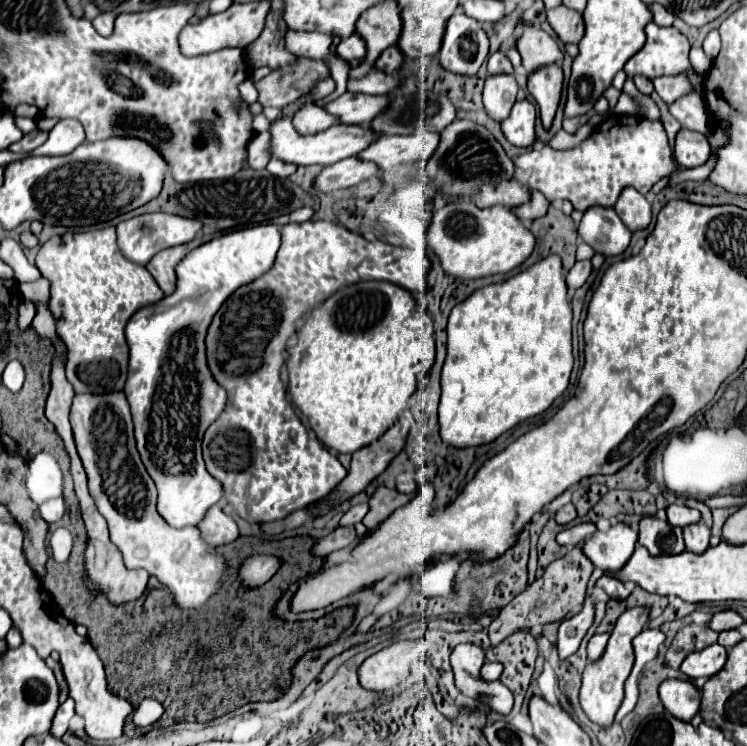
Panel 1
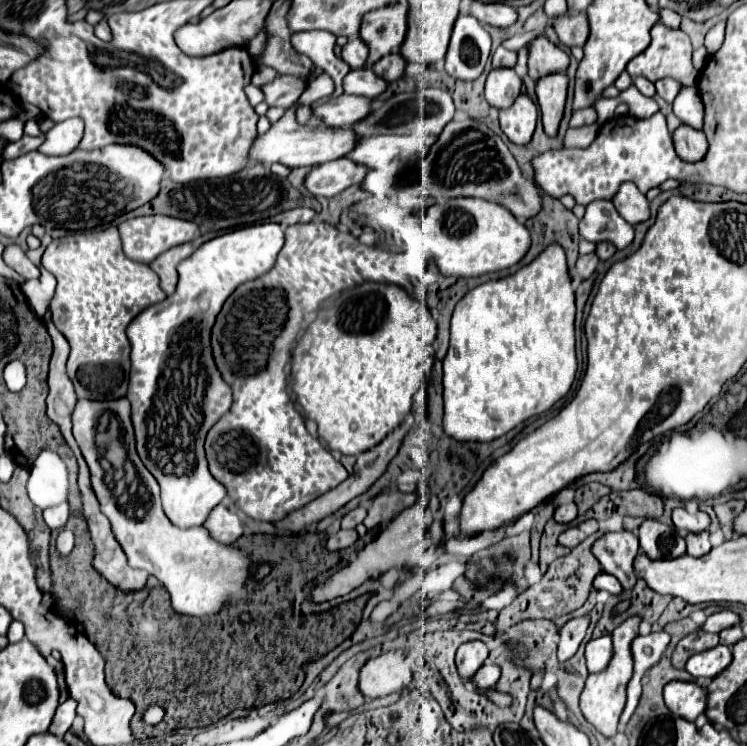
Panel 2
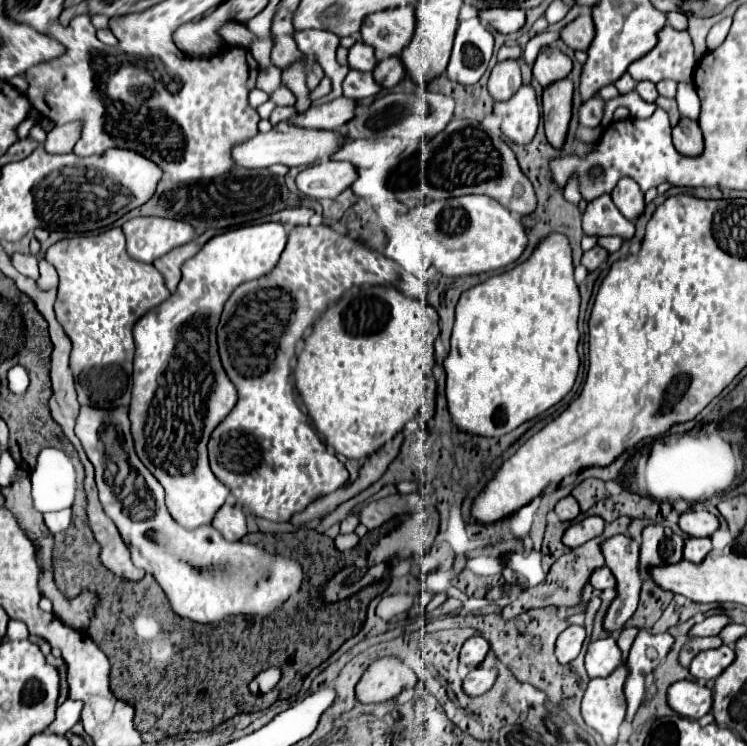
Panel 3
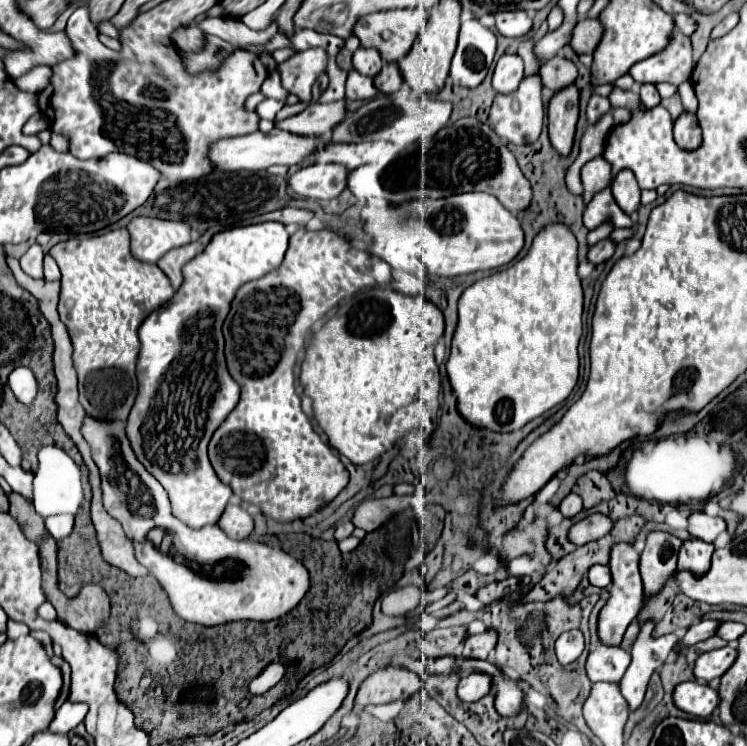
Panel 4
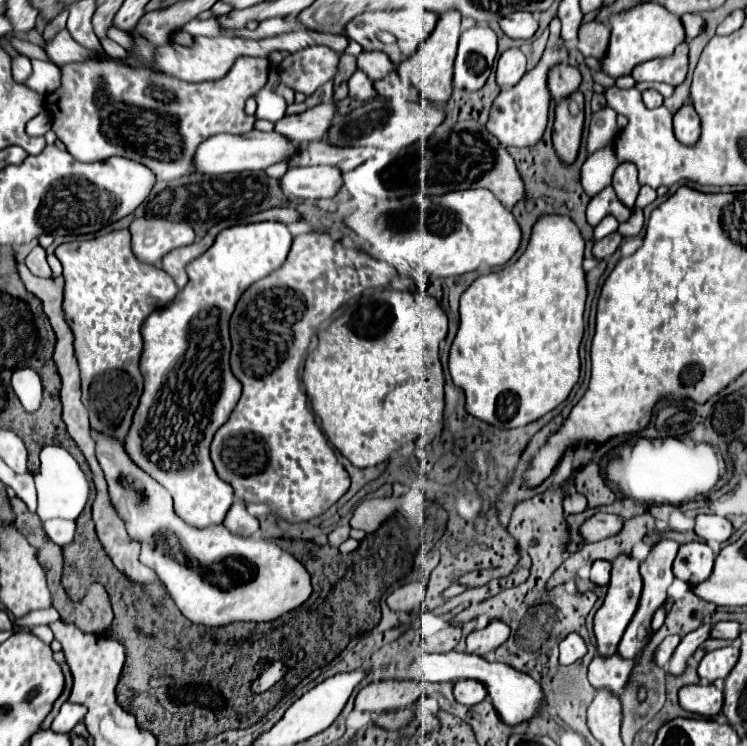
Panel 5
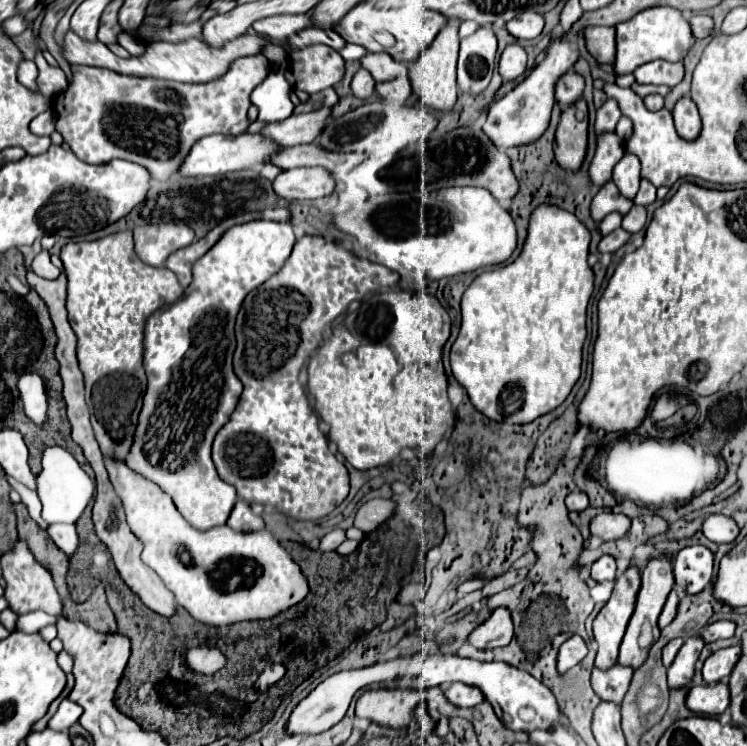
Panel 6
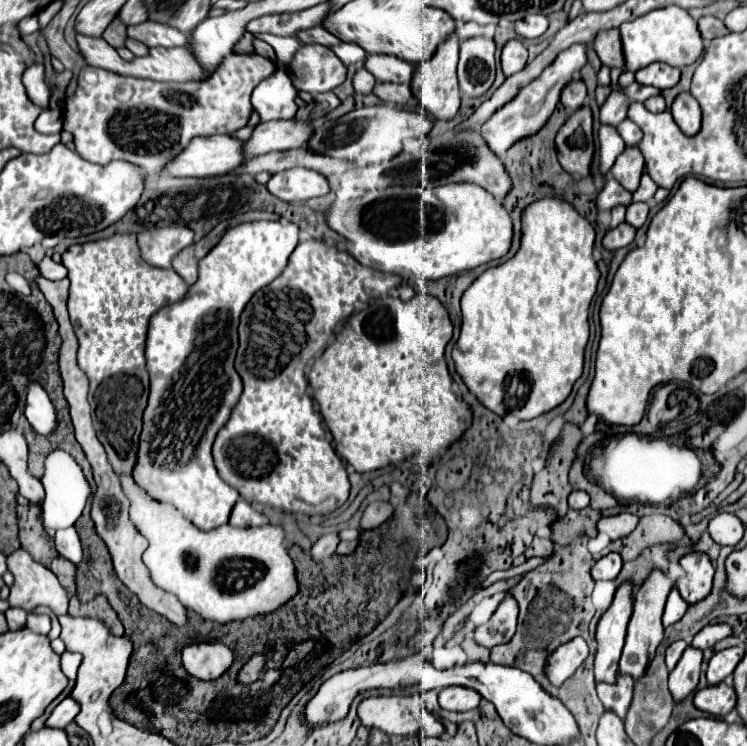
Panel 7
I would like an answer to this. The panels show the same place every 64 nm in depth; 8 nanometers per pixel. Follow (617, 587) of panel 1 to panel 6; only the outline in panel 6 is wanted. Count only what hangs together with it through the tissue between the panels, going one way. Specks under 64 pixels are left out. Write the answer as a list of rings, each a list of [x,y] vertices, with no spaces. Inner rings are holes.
[[[602,556],[600,560],[596,560],[594,564],[592,564],[592,570],[590,570],[590,574],[592,574],[592,578],[596,580],[596,582],[602,582],[602,580],[614,580],[616,578],[616,558],[614,556]]]

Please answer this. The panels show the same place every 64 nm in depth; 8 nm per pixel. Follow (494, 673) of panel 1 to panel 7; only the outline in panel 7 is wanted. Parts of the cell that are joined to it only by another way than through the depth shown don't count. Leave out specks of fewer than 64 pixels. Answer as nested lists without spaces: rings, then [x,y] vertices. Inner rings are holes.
[[[450,686],[440,690],[438,702],[444,710],[450,712],[468,712],[478,708],[480,704],[480,694],[472,688],[462,688],[462,686]]]

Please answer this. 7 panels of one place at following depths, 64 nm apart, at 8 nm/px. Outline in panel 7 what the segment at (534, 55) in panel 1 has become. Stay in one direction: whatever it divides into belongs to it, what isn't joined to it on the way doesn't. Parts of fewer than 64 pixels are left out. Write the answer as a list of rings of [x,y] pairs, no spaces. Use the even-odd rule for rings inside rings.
[[[574,80],[572,84],[568,84],[560,98],[564,108],[570,108],[572,112],[580,110],[584,106],[584,100],[586,100],[586,84],[582,80]]]

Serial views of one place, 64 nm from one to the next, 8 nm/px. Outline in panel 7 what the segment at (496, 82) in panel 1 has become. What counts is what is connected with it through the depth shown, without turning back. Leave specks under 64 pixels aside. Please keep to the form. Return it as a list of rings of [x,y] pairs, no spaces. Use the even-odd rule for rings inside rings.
[[[508,40],[502,48],[502,70],[506,76],[520,72],[526,66],[528,50],[520,40]]]

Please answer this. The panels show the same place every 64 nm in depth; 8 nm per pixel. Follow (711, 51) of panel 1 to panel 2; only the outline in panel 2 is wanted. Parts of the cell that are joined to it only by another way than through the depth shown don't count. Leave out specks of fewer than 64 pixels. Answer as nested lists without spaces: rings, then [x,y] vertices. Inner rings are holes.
[[[720,20],[708,34],[706,34],[706,50],[708,50],[708,54],[714,54],[720,46],[722,46],[722,42],[724,42],[724,32],[726,32],[726,20]]]

